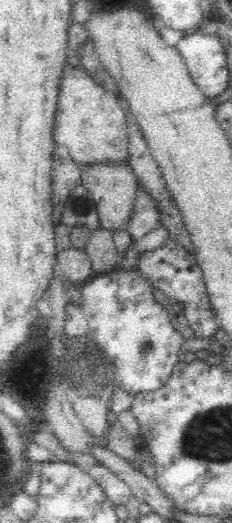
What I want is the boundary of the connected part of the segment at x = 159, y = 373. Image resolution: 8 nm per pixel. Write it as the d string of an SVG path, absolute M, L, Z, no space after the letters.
M136 267L132 271L117 268L99 274L90 283L86 282L82 289L79 288L82 294L80 306L89 325L85 340L94 343L103 357L113 362L114 386L134 395L161 389L172 376L174 366L183 359L180 347L184 345L185 338L172 325L167 309L154 298L154 288Z

